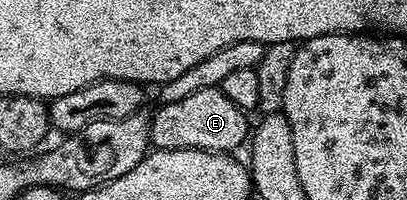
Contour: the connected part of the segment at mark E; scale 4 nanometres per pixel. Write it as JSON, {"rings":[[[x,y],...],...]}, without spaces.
{"rings":[[[203,88],[203,92],[191,92],[191,96],[183,96],[183,100],[175,100],[174,102],[166,102],[158,105],[157,111],[152,111],[151,121],[149,123],[149,140],[156,149],[159,150],[211,150],[214,152],[237,152],[237,150],[246,145],[247,139],[251,134],[250,115],[246,111],[241,110],[235,104],[231,104],[231,100],[227,100],[227,96],[223,96],[223,92],[219,88]]]}

